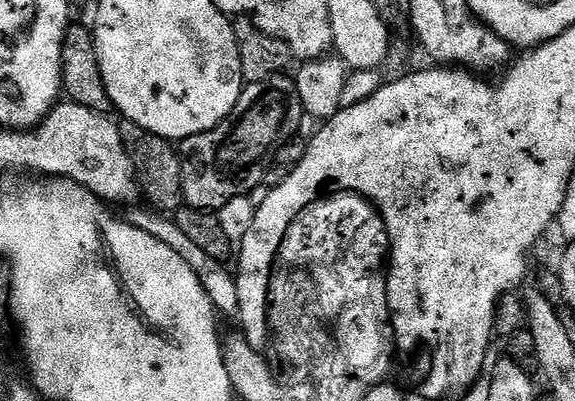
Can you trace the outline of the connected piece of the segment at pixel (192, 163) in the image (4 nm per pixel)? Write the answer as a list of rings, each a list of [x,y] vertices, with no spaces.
[[[288,77],[245,86],[228,118],[206,133],[178,143],[184,203],[199,211],[217,213],[232,198],[252,193],[264,182],[266,164],[300,127],[302,108],[295,82]]]

